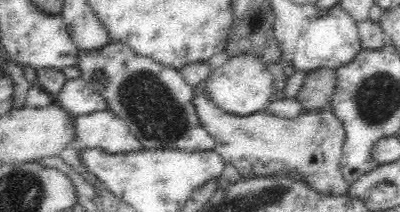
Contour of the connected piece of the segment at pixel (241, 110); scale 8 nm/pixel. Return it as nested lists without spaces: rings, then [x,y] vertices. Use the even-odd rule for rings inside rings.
[[[245,53],[230,57],[218,68],[211,69],[201,88],[221,110],[237,116],[247,116],[263,110],[275,97],[273,78],[267,70],[267,64],[256,56]]]

